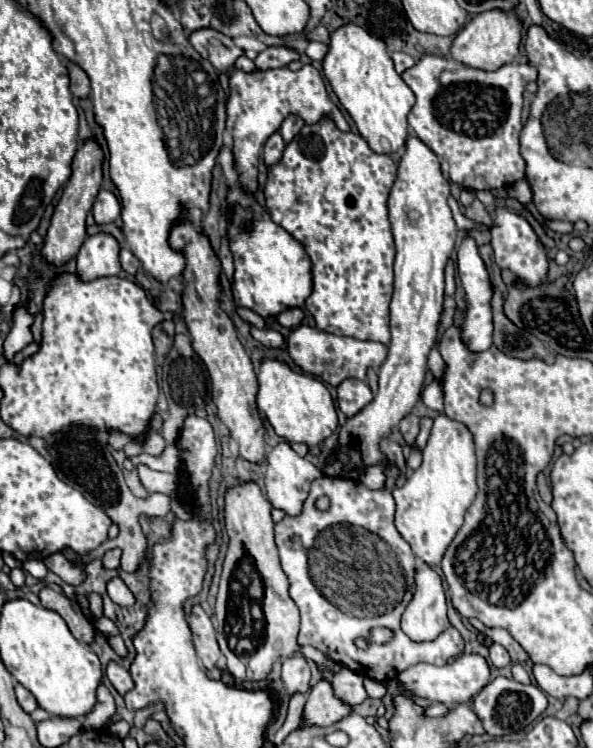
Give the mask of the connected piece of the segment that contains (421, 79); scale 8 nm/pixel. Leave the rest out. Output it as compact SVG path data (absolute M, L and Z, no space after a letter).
M424 55L414 67L402 73L402 79L416 95L416 103L408 115L410 129L424 145L428 145L436 153L442 169L454 183L472 191L500 189L524 177L524 159L520 155L518 135L522 131L522 93L530 81L536 81L536 69L532 65L510 63L494 73L486 73L480 69L470 69L454 59Z

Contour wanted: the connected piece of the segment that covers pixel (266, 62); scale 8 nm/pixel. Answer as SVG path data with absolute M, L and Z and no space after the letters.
M266 47L254 59L254 63L258 69L274 69L274 67L286 67L294 59L298 59L298 53L288 47Z

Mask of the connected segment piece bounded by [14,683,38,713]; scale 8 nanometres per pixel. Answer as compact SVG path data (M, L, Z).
M14 685L16 687L16 699L18 699L18 703L20 703L20 707L26 711L26 713L32 713L38 705L36 705L36 701L34 701L34 697L32 697L32 693L26 689L26 687L22 687L22 685Z

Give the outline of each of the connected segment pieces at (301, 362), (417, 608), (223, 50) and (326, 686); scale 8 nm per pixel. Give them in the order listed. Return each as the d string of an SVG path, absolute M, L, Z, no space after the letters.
M298 325L296 329L292 329L286 343L288 343L288 355L302 371L314 377L320 377L324 383L332 387L338 387L344 379L366 381L368 367L378 369L384 363L388 353L384 343L360 341L354 337L340 337L340 335L318 331L316 327L308 327L308 325Z
M428 565L416 569L416 593L402 615L402 631L412 641L434 641L448 629L446 595L440 577Z
M200 29L188 35L192 47L208 59L218 71L230 71L236 63L236 59L244 53L240 47L234 45L234 41L214 29Z
M320 681L308 693L308 701L304 705L300 727L310 727L310 725L328 727L334 721L340 721L342 717L346 717L346 713L350 713L350 711L352 711L352 707L344 705L340 699L336 699L332 695L330 683L328 681Z

